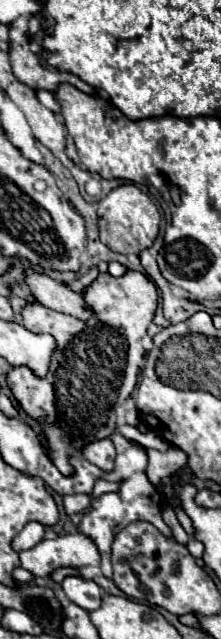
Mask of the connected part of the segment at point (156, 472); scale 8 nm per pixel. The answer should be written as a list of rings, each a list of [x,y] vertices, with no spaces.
[[[171,446],[167,452],[157,452],[157,450],[147,450],[149,454],[149,464],[145,468],[145,474],[151,484],[157,484],[161,478],[173,476],[179,468],[187,464],[185,454],[177,450],[177,446]]]

